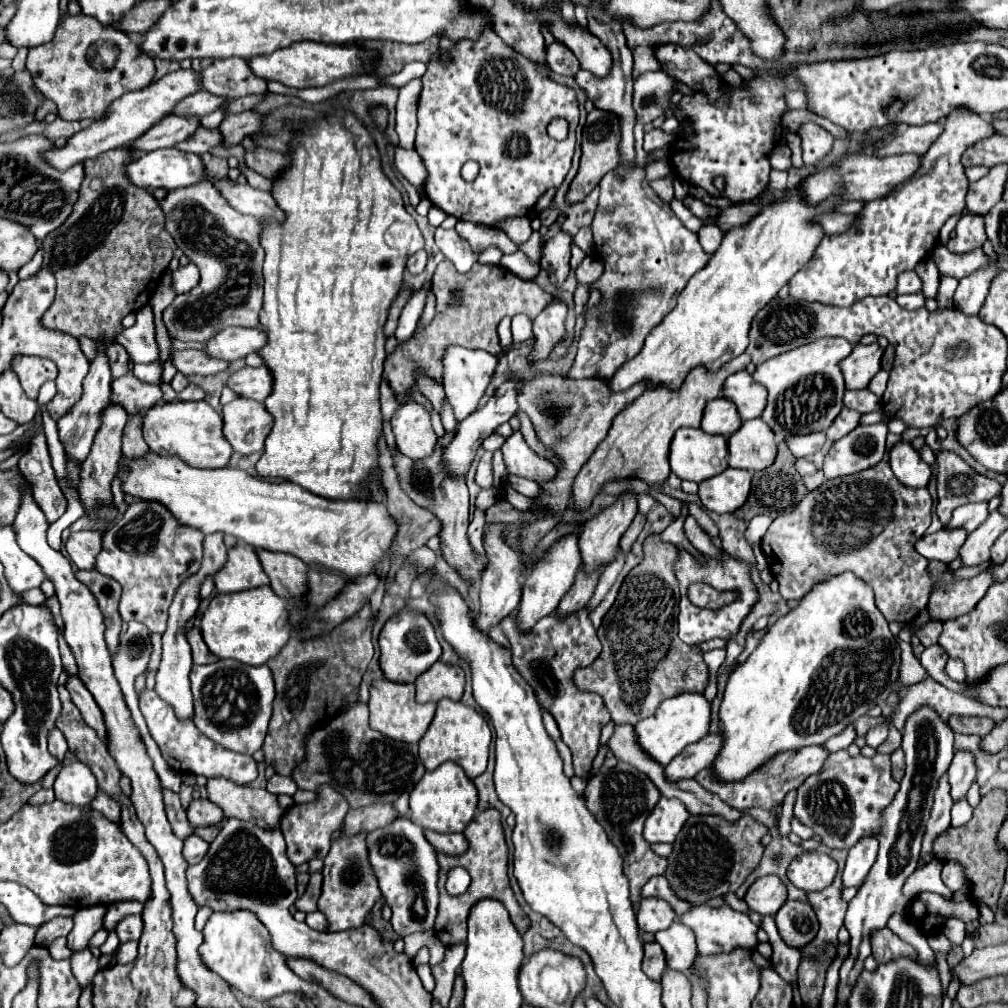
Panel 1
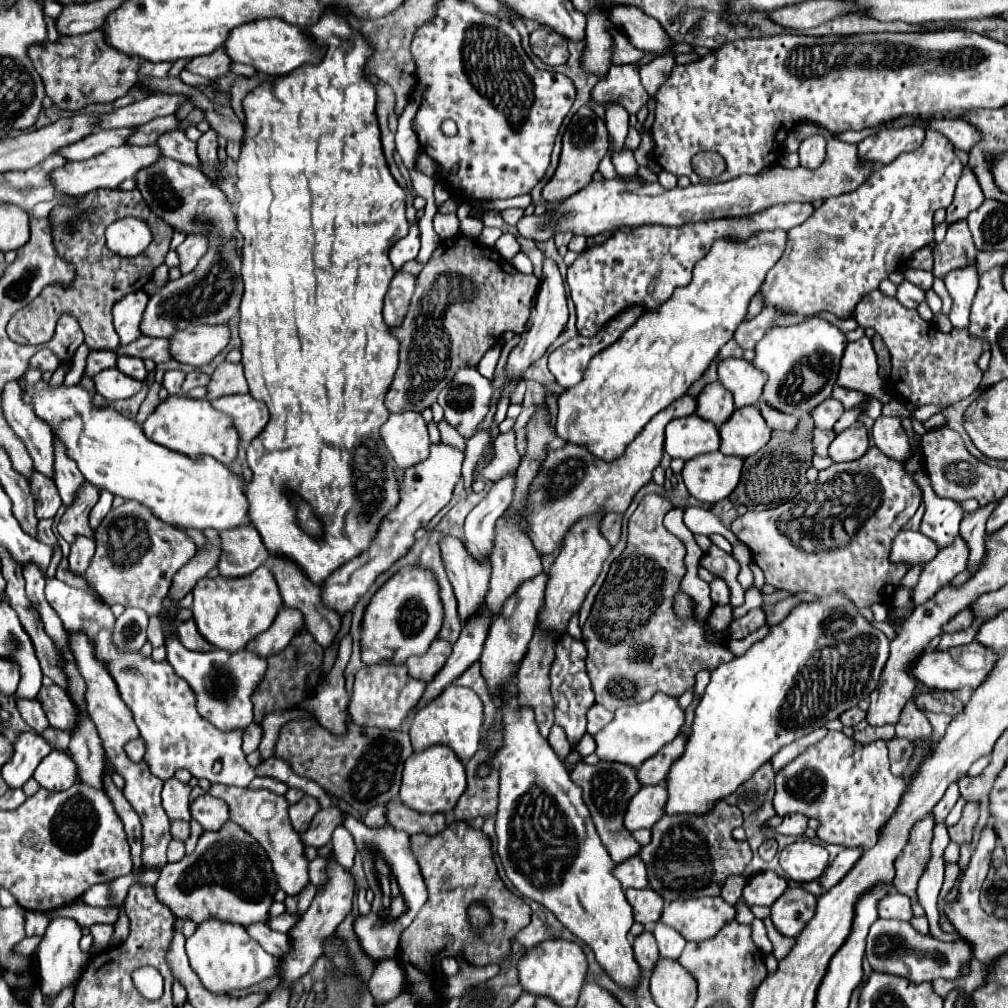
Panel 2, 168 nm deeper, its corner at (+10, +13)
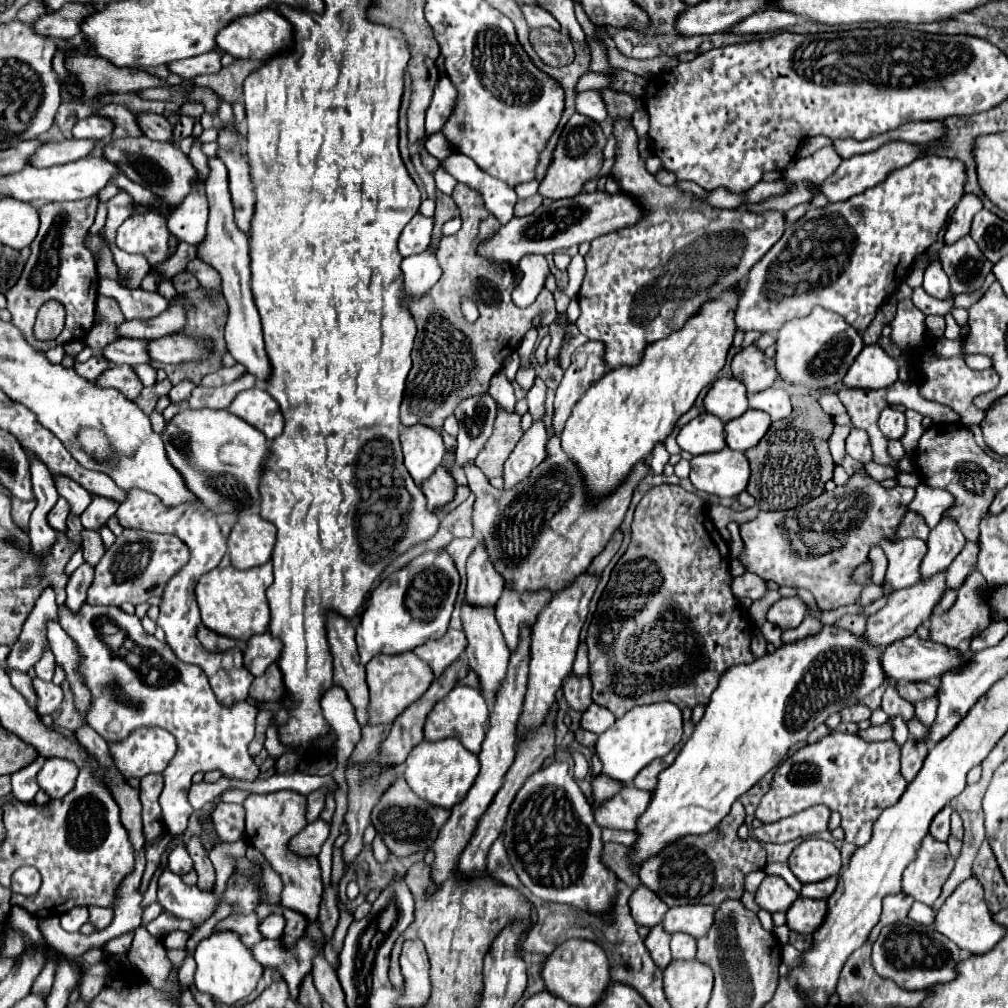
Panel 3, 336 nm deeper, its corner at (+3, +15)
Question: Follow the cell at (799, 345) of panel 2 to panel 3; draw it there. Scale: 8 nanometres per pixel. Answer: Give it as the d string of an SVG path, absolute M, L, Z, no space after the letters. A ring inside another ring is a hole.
M816 307L808 317L792 319L778 331L776 341L776 369L786 383L804 387L804 389L822 389L830 387L836 381L842 381L858 353L862 351L864 341L856 329L852 329L844 317Z

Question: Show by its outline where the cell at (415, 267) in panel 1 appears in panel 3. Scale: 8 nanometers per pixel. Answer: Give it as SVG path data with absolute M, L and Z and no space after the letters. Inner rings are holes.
M420 213L412 217L412 221L404 227L400 239L398 239L398 251L402 257L410 257L416 253L422 253L430 245L432 237L432 225L434 219L428 219Z

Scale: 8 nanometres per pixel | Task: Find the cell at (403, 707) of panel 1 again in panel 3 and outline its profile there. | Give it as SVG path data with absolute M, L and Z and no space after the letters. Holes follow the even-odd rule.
M412 651L404 655L388 655L388 657L374 657L366 665L366 679L370 687L370 705L368 715L370 723L392 723L408 705L418 701L434 681L434 673L426 661L420 661Z

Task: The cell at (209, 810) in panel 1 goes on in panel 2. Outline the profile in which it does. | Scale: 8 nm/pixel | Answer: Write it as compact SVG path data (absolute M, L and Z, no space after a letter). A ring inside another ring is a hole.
M201 795L191 803L191 817L201 823L205 831L217 831L229 819L229 809L223 803L223 799L211 797L211 795Z

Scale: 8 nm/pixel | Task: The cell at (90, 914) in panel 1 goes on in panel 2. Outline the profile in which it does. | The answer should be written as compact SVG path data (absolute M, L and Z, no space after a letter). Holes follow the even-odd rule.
M55 917L49 923L41 945L33 953L33 965L37 969L37 977L39 977L43 995L47 995L47 997L59 995L59 991L63 987L67 987L69 983L77 981L81 977L81 973L85 971L85 967L89 963L89 957L87 957L87 953L81 951L79 939L81 939L81 927L79 927L79 923L75 919Z

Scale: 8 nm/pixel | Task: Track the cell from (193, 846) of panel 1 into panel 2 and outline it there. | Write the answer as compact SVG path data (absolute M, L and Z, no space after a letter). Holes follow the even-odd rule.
M173 839L167 849L167 861L181 861L185 857L185 843Z

